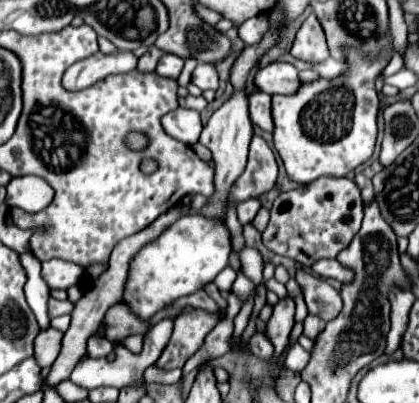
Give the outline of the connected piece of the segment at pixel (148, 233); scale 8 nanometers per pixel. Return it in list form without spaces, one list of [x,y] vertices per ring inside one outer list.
[[[175,207],[175,209],[163,213],[157,221],[153,221],[153,223],[151,223],[149,227],[145,227],[143,231],[139,231],[139,233],[135,233],[135,235],[131,235],[131,237],[125,237],[123,241],[119,241],[119,243],[115,245],[115,249],[113,249],[113,253],[111,253],[111,259],[109,259],[109,269],[107,269],[99,279],[95,279],[93,283],[89,283],[87,289],[85,289],[85,293],[83,293],[83,297],[75,303],[75,313],[71,313],[71,327],[69,327],[69,331],[63,335],[61,353],[59,353],[57,361],[53,363],[49,375],[47,375],[45,381],[43,381],[45,387],[53,387],[53,385],[57,385],[57,383],[69,379],[71,371],[75,369],[75,365],[87,355],[87,339],[99,329],[105,311],[107,311],[111,305],[115,305],[115,303],[121,301],[123,283],[127,281],[127,269],[129,269],[131,257],[135,257],[135,253],[137,253],[145,243],[151,243],[151,239],[159,237],[159,233],[163,233],[163,229],[167,229],[167,227],[169,227],[173,221],[177,221],[179,217],[181,217],[181,215],[179,215],[179,211],[177,211],[177,207]]]

